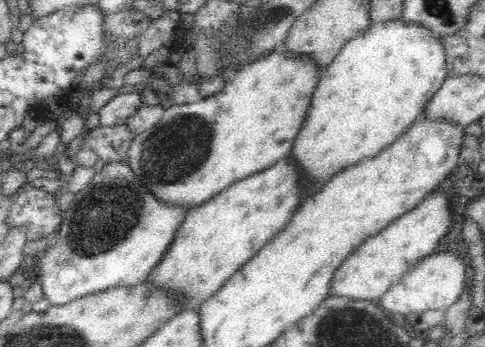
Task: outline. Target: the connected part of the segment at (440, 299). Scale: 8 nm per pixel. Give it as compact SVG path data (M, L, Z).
M454 252L432 253L419 260L410 271L406 272L399 282L378 299L377 304L390 316L398 321L404 320L409 314L426 312L426 310L446 309L458 300L465 288L466 264Z

